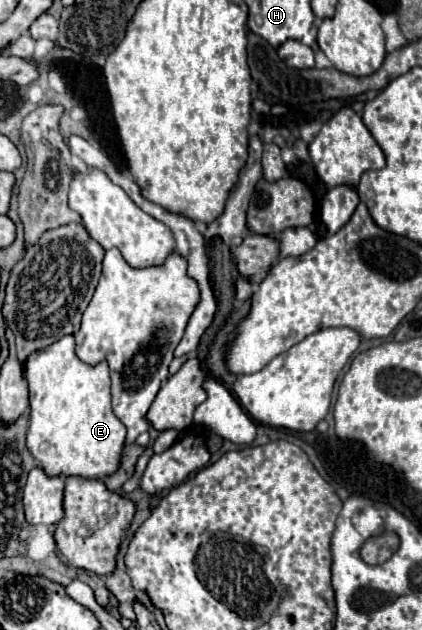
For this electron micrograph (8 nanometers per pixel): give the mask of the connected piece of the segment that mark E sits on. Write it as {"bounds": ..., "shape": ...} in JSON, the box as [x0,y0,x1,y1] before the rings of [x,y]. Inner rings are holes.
{"bounds":[24,335,126,479],"shape":[[[66,335],[50,347],[32,353],[24,363],[30,391],[30,421],[26,447],[50,477],[80,475],[102,479],[118,469],[126,427],[112,413],[111,379],[106,361],[86,365],[74,353],[74,337]]]}

